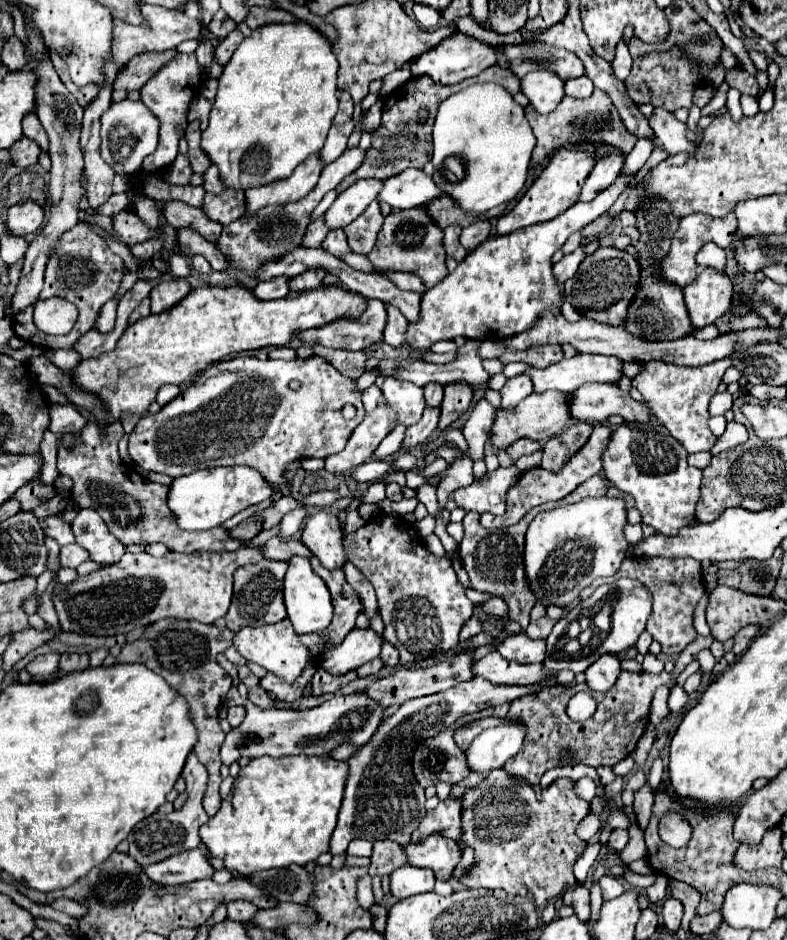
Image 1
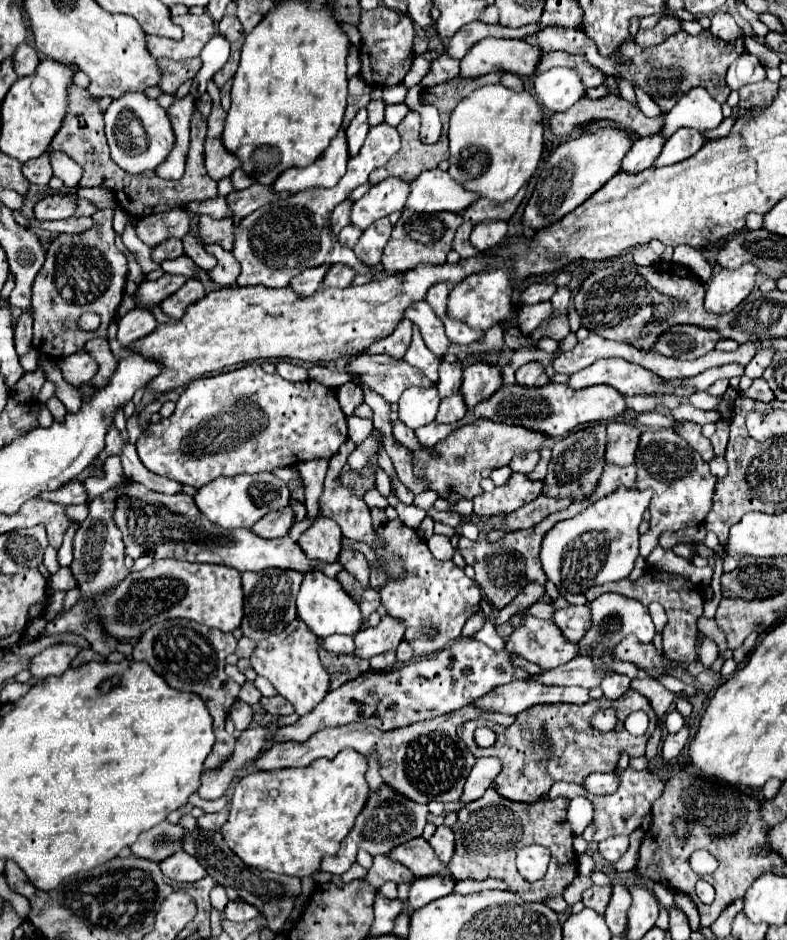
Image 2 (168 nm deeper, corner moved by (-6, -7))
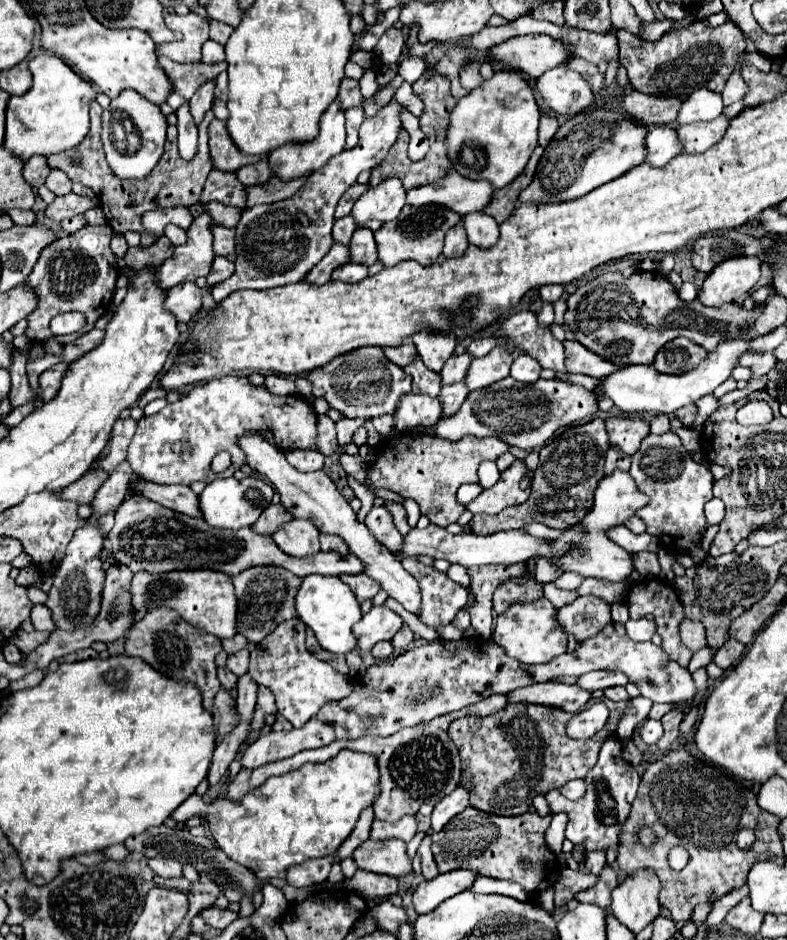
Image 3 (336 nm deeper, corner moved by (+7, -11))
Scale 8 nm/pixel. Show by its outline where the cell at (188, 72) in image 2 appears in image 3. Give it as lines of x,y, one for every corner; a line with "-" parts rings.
159,57
161,67
167,71
167,75
173,81
175,93
183,95
185,99
191,99
193,93
207,81
215,79
221,71
227,69
227,63
189,63
189,65
181,65
175,61
169,61
167,57

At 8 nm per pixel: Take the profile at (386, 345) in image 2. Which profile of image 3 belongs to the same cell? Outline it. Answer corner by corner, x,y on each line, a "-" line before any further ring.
405,339
403,345
399,345
399,347
385,347
383,351
385,351
385,357
389,357
399,367
407,367
417,357
417,349
411,339

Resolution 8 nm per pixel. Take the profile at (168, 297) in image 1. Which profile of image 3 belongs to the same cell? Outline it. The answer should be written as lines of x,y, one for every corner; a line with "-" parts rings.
181,283
169,289
165,307
183,323
189,323
203,307
203,293
195,283

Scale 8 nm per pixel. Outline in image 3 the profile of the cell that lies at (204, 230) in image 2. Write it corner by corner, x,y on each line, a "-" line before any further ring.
215,225
213,227
213,249
217,255
223,255
229,261
235,261
237,253
235,253
235,231
229,227
221,227

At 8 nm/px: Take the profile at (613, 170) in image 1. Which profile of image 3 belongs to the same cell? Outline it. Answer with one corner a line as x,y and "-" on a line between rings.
673,125
649,127
645,145
647,145
645,161
655,167
663,167
675,155
681,153
681,141
677,141
677,127

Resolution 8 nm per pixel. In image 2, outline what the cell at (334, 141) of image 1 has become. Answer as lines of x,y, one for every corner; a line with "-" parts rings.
360,109
356,113
356,117
352,119
352,123
346,127
346,143
348,143
350,157
354,157
360,151
368,129
370,127
368,127
368,119
366,119
366,109

